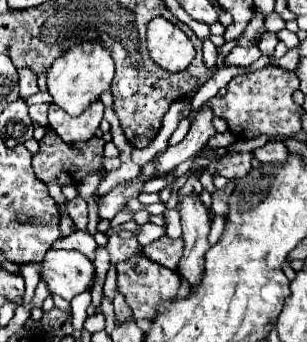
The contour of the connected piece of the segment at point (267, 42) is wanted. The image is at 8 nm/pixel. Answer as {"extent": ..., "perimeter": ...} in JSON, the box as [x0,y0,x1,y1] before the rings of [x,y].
{"extent":[258,33,278,66],"perimeter":[[[262,33],[260,37],[258,37],[258,47],[260,47],[260,51],[264,53],[264,55],[268,55],[270,58],[267,66],[275,66],[277,62],[273,58],[274,55],[274,47],[276,47],[276,43],[278,43],[278,37],[276,37],[276,33]]]}

